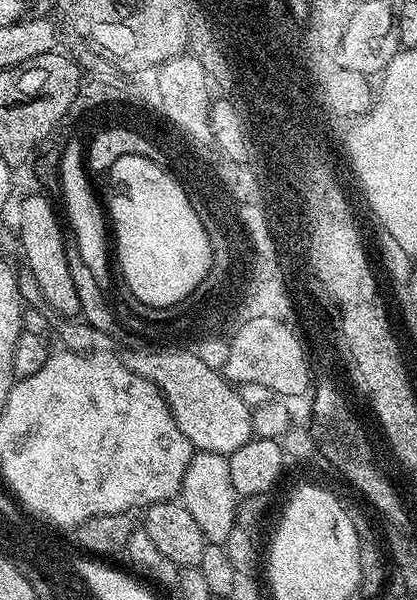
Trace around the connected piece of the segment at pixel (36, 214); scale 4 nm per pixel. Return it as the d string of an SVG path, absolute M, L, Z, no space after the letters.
M46 194L37 195L28 197L18 212L18 240L22 243L22 256L26 259L24 264L36 276L47 298L48 308L63 317L74 318L81 313L82 308L64 254L64 228L58 225L58 216L50 205L51 197Z

